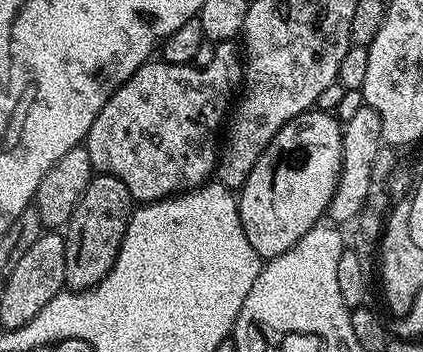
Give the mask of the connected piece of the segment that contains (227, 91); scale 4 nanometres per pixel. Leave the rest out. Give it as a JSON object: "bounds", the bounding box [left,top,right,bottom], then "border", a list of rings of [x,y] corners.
{"bounds":[83,41,243,203],"border":[[[233,41],[220,42],[217,45],[217,50],[211,59],[211,63],[200,67],[192,63],[188,65],[176,65],[175,63],[167,63],[160,59],[150,59],[144,65],[140,65],[131,75],[131,79],[127,79],[127,83],[123,83],[113,92],[111,99],[103,107],[103,111],[99,111],[95,123],[91,123],[91,131],[88,137],[85,138],[83,147],[89,152],[89,158],[91,159],[94,170],[115,175],[115,179],[119,179],[125,184],[127,191],[133,196],[134,202],[137,203],[163,200],[165,197],[184,193],[185,190],[195,189],[198,186],[206,184],[214,176],[217,168],[217,159],[219,156],[219,133],[217,137],[217,128],[220,127],[221,120],[223,120],[222,125],[226,120],[227,110],[231,105],[231,98],[243,81],[243,53],[238,46],[237,49],[235,46],[236,44]]]}

